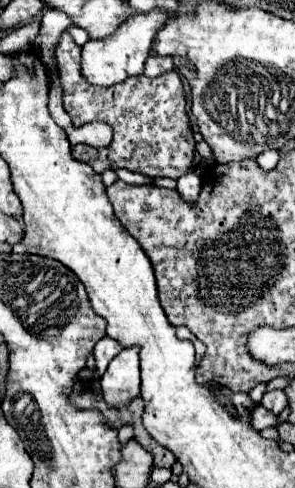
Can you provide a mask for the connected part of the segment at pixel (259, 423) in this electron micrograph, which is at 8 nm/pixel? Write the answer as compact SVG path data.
M258 405L254 411L252 411L252 427L254 429L264 429L264 427L276 427L278 425L278 415L270 413L268 409L264 409L262 405Z

